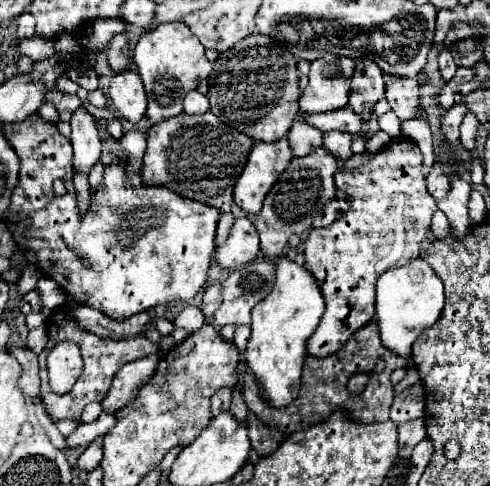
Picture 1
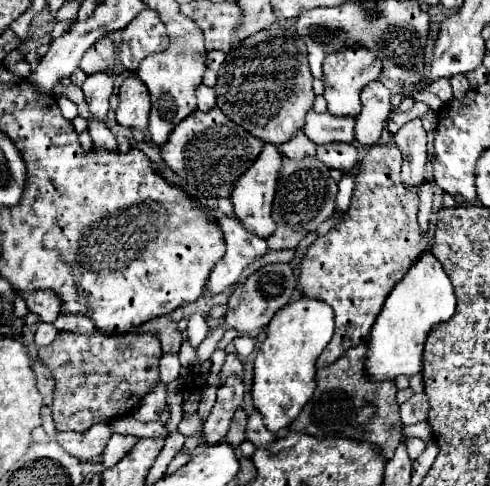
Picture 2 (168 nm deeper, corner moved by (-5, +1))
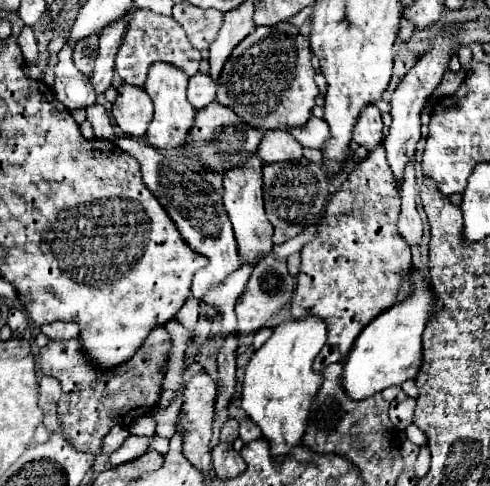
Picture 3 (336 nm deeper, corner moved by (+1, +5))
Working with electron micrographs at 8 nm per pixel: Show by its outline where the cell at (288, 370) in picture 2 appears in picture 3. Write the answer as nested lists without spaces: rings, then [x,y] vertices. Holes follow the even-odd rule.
[[[314,316],[308,320],[292,320],[274,328],[270,340],[254,352],[246,366],[242,384],[242,408],[260,426],[276,462],[290,456],[292,448],[302,444],[312,400],[322,386],[322,376],[314,372],[312,362],[324,344],[326,324],[322,320],[316,320]]]

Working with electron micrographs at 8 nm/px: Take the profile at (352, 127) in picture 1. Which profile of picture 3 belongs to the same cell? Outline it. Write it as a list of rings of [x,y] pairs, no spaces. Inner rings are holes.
[[[312,116],[304,126],[298,128],[288,128],[288,132],[302,144],[308,148],[322,148],[324,142],[328,140],[330,132],[328,132],[328,124],[322,118]]]

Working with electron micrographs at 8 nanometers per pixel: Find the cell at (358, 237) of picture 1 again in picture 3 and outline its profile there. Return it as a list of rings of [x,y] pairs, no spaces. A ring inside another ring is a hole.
[[[378,146],[374,152],[370,152],[370,156],[364,162],[354,166],[342,188],[330,198],[330,204],[326,206],[326,212],[320,220],[318,234],[302,248],[302,268],[290,310],[292,316],[298,320],[316,316],[322,322],[326,322],[328,340],[314,360],[316,372],[322,372],[326,366],[334,362],[346,360],[354,340],[358,338],[358,332],[362,332],[362,328],[366,328],[366,324],[370,324],[374,316],[386,312],[386,308],[394,304],[398,286],[412,264],[410,248],[396,228],[398,214],[400,214],[400,196],[392,182],[392,170],[386,162],[386,152],[382,146]]]

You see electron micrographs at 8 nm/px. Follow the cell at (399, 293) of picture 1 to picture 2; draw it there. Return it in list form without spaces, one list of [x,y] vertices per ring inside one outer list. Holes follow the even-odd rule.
[[[424,252],[420,260],[416,260],[416,264],[412,264],[412,268],[406,272],[404,280],[392,288],[382,312],[372,326],[366,354],[366,372],[372,376],[372,380],[388,380],[400,374],[418,374],[422,370],[422,350],[430,328],[450,320],[454,310],[456,296],[450,278],[438,260],[430,252]]]

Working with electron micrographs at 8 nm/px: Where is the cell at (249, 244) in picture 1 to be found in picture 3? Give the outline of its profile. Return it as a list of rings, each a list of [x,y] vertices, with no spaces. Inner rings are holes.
[[[124,136],[124,138],[118,138],[116,144],[120,150],[124,150],[126,154],[134,156],[140,162],[146,188],[150,188],[150,192],[158,198],[162,208],[174,220],[182,240],[186,240],[186,244],[190,244],[192,252],[198,252],[200,256],[206,256],[210,260],[208,266],[198,270],[192,278],[192,296],[202,298],[206,294],[206,290],[210,290],[212,286],[226,280],[228,274],[232,274],[234,270],[238,270],[242,266],[234,230],[232,230],[230,218],[222,206],[220,194],[198,172],[190,170],[184,162],[164,156],[158,148],[148,146],[142,140],[132,140],[132,138]]]

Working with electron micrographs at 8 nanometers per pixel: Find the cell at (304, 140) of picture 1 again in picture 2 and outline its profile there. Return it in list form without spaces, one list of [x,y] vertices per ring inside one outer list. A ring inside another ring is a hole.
[[[300,130],[296,132],[296,136],[290,142],[284,142],[278,146],[280,152],[292,160],[302,160],[306,156],[316,156],[316,144],[312,144],[312,140],[308,140],[308,136]]]

